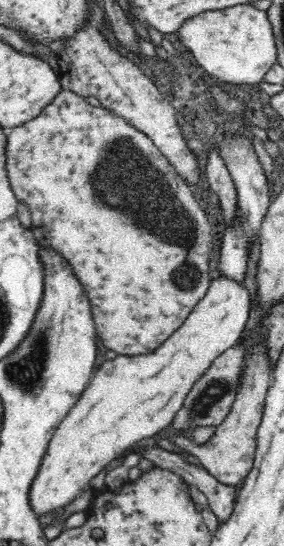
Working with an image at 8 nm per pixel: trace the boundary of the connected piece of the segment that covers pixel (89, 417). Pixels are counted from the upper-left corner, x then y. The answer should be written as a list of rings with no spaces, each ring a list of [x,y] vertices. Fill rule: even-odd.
[[[217,277],[183,325],[158,348],[141,355],[118,354],[102,363],[55,431],[31,485],[31,506],[37,517],[65,507],[111,461],[171,424],[195,383],[246,330],[250,297],[239,281]]]

